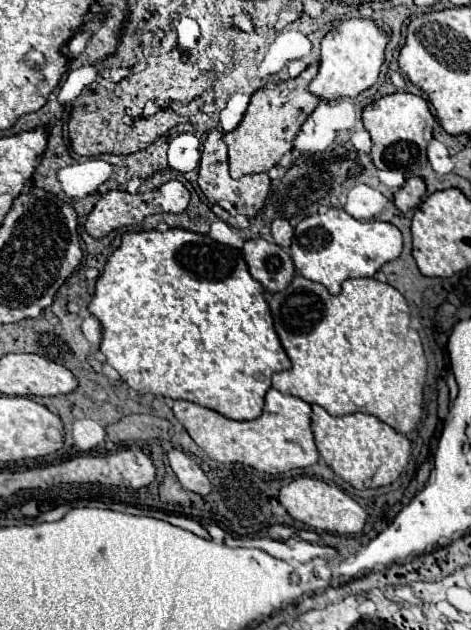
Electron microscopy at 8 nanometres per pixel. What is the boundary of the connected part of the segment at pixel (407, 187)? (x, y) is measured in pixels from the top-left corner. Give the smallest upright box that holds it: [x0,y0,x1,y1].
[392,177,426,211]

